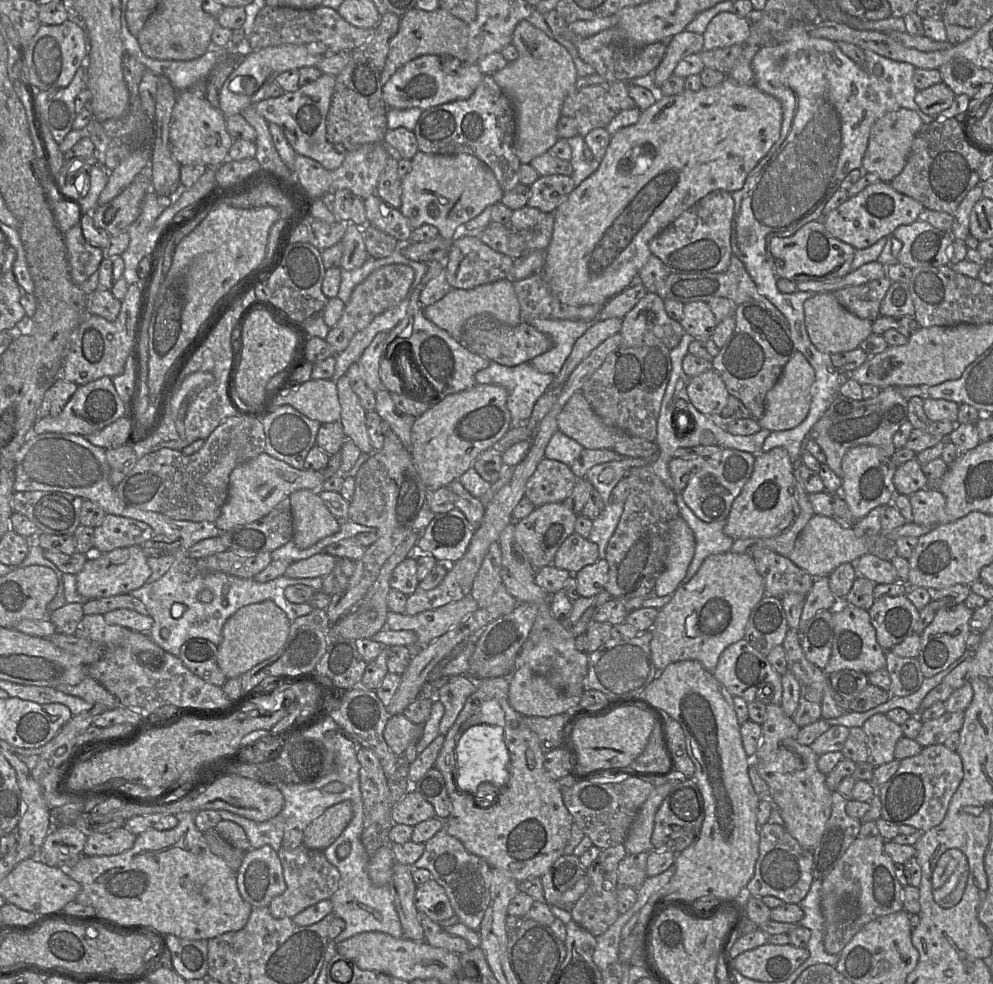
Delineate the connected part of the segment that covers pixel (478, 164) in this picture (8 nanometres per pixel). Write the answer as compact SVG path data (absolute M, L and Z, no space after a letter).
M418 151L411 159L411 170L402 178L400 212L409 220L413 229L423 224L431 224L439 230L439 235L453 241L456 230L477 217L486 207L501 201L504 191L491 168L477 157L467 154L434 155Z

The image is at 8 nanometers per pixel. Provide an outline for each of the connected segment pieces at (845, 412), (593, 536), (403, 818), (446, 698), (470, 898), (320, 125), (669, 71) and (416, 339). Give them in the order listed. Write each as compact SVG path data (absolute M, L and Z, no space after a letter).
M888 386L881 388L880 393L873 398L853 400L846 396L839 395L826 410L821 419L812 427L809 437L815 441L826 456L826 464L842 479L842 460L845 454L852 448L860 445L870 445L879 448L882 454L891 459L896 451L893 444L893 436L900 426L908 420L908 400L898 391L898 387Z
M609 502L599 516L593 520L588 539L597 544L600 559L605 559L607 544L619 523L623 508L624 505L621 503Z
M414 790L408 791L394 806L392 820L396 824L415 826L423 821L435 818L432 804Z
M460 675L451 677L438 691L436 700L440 700L445 708L444 715L439 725L439 733L445 736L456 721L464 707L467 698L476 691L476 682L470 676Z
M446 828L426 841L422 856L412 865L413 869L427 869L445 890L455 915L468 928L478 931L490 902L492 867L482 858L468 852L461 841L451 836Z
M323 73L314 82L300 86L294 92L285 92L277 98L263 99L255 105L256 111L268 123L275 123L281 127L296 154L317 161L328 170L339 168L348 152L342 144L331 143L326 137L326 118L334 86L335 76Z
M686 30L674 35L667 41L665 55L654 70L653 76L657 87L674 73L677 64L686 56L703 51L703 34L688 32Z
M431 260L427 262L427 271L422 278L421 282L415 288L411 294L411 299L407 307L406 316L391 330L384 341L384 354L387 351L391 354L392 348L396 344L400 344L397 348L396 356L398 358L398 352L402 350L402 353L408 353L412 356L413 361L408 361L408 359L401 362L402 365L408 366L406 369L405 379L412 381L414 388L430 390L438 402L445 398L447 395L461 392L473 387L476 384L475 375L478 371L486 369L490 365L490 360L480 356L476 353L470 351L466 346L464 346L459 340L453 338L449 333L440 327L436 326L424 314L424 308L419 302L419 295L423 287L435 276L437 276L446 267L446 260Z

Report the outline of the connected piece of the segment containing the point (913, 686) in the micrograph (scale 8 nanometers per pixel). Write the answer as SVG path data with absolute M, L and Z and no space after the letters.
M891 650L885 651L886 666L891 679L890 695L905 697L915 693L925 677L917 658L899 657Z

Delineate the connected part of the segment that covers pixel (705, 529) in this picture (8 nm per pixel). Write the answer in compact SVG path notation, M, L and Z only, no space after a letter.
M681 493L677 494L676 502L680 516L690 526L696 539L695 554L683 580L684 584L696 574L708 556L730 551L734 539L724 533L726 520L711 523L702 521L684 502Z

